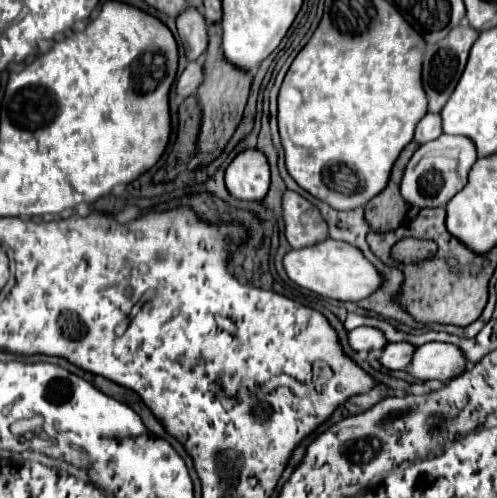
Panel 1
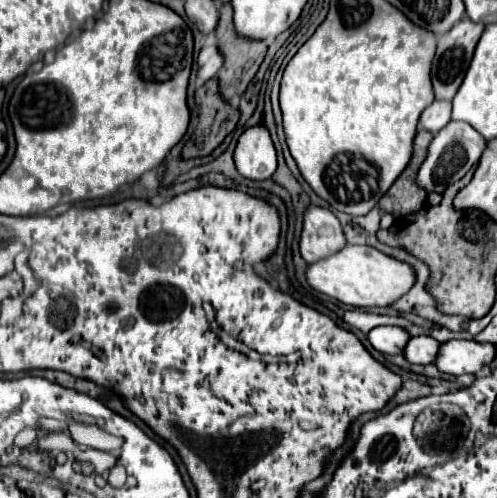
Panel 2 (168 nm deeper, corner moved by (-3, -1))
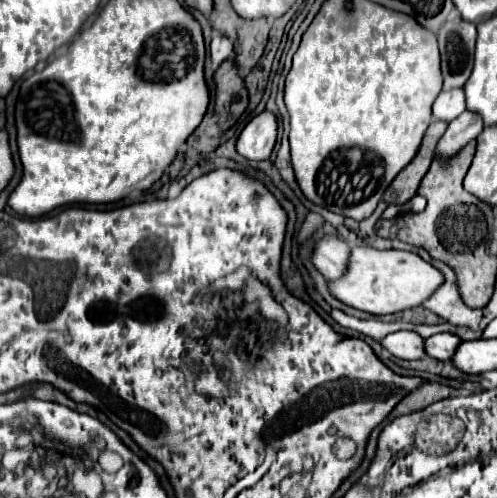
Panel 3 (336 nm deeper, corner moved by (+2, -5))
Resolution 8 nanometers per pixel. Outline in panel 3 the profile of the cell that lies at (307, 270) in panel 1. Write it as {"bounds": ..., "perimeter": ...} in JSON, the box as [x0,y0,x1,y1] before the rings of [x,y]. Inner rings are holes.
{"bounds":[328,247,444,315],"perimeter":[[[354,247],[344,277],[338,281],[330,281],[328,285],[332,295],[344,301],[346,305],[372,315],[386,315],[422,305],[442,283],[444,275],[440,273],[440,269],[424,261],[418,253],[398,249],[380,251],[374,247]]]}

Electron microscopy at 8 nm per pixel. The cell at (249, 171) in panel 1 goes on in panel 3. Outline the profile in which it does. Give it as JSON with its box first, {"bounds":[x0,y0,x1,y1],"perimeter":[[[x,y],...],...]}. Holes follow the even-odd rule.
{"bounds":[236,111,278,161],"perimeter":[[[262,111],[256,115],[240,133],[236,149],[242,157],[252,161],[268,159],[278,137],[278,119],[272,111]]]}

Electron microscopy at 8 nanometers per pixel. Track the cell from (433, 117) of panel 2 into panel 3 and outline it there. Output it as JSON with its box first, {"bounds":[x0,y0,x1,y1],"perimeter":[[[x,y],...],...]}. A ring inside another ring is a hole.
{"bounds":[432,87,466,121],"perimeter":[[[464,87],[452,89],[452,91],[442,91],[438,95],[438,99],[434,101],[434,107],[432,107],[434,119],[440,119],[440,121],[456,119],[464,109],[466,109],[466,105],[464,105]]]}

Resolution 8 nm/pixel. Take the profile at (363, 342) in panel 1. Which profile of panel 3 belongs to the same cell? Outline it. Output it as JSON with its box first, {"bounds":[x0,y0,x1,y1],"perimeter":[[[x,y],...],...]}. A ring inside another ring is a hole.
{"bounds":[382,331,424,359],"perimeter":[[[398,331],[382,339],[382,345],[400,359],[422,359],[424,353],[424,339],[412,331]]]}

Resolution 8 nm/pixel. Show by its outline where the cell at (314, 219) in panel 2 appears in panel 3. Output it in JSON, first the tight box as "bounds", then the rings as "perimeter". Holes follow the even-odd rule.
{"bounds":[312,237,350,281],"perimeter":[[[324,237],[314,249],[312,263],[326,279],[336,281],[336,277],[342,277],[344,269],[348,269],[348,257],[350,257],[348,243],[336,237]]]}

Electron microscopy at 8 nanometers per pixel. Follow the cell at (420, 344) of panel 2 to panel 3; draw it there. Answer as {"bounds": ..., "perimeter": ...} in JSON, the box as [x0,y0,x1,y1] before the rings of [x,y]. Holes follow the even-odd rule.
{"bounds":[426,333,462,361],"perimeter":[[[438,333],[438,335],[432,335],[426,339],[426,353],[434,359],[448,361],[448,359],[452,359],[456,345],[460,345],[460,343],[462,343],[462,339],[452,333]]]}

